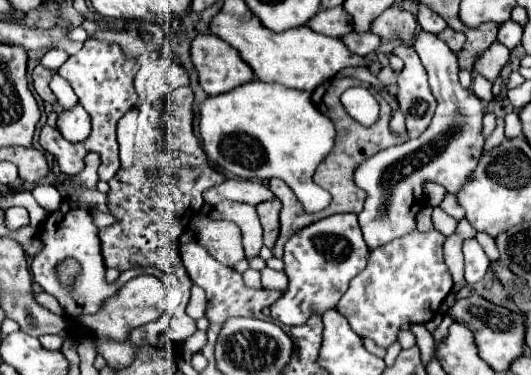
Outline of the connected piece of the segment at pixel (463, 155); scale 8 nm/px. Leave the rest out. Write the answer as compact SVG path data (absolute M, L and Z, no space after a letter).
M419 31L415 39L415 51L421 57L433 97L437 99L437 111L429 127L417 137L401 145L393 145L365 159L353 173L353 181L359 189L367 191L365 211L359 213L359 225L369 249L377 249L397 237L415 231L415 215L421 209L423 183L445 183L449 193L455 193L459 185L467 181L467 175L475 169L475 159L483 149L483 101L469 89L461 87L457 71L457 57L453 51L433 33Z

